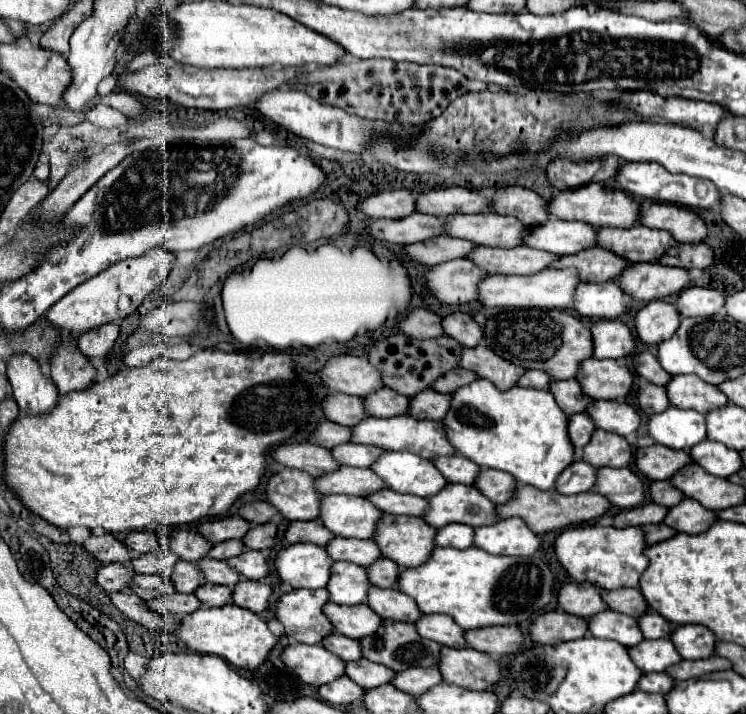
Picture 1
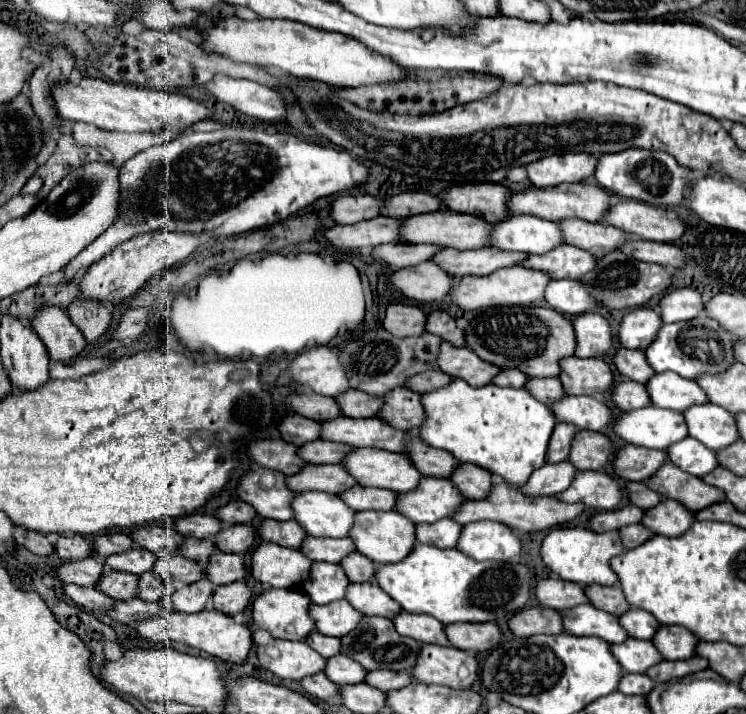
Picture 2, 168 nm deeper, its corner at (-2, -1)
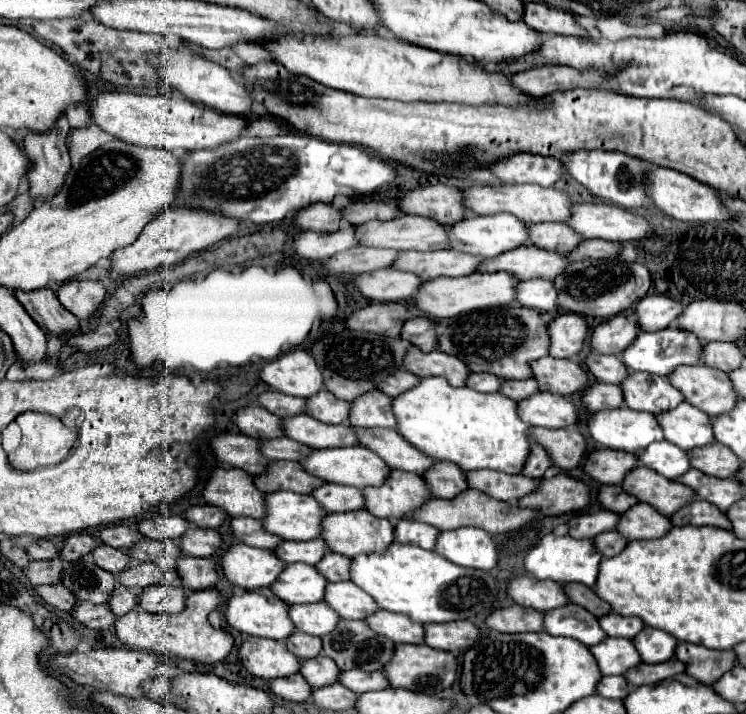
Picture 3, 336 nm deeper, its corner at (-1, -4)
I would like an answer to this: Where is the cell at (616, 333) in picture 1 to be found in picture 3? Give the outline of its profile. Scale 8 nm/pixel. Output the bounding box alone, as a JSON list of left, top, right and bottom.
[548,314,588,358]

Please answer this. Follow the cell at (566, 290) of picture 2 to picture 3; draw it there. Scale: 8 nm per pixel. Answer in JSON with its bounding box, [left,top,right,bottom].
[516,280,558,312]

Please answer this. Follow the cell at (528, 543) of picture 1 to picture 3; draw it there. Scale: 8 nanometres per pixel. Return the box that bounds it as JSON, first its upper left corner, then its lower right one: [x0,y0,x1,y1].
[434,528,498,570]

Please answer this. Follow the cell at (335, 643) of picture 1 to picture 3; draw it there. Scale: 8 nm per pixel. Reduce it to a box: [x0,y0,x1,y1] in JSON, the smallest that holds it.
[284,632,322,658]

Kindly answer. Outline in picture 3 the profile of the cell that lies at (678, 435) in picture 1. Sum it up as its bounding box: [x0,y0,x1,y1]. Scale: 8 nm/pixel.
[588,406,662,452]

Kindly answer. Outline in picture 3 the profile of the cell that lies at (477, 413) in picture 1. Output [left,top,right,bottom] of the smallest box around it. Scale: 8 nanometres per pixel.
[392,378,532,474]

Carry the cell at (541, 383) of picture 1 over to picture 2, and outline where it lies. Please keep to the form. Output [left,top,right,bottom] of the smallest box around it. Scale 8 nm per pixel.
[493,369,529,387]

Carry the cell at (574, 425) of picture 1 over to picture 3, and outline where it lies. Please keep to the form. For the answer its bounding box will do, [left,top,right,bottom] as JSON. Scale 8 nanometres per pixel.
[522,444,550,478]

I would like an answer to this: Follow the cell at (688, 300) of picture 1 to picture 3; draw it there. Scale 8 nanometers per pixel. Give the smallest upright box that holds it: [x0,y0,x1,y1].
[634,296,682,332]

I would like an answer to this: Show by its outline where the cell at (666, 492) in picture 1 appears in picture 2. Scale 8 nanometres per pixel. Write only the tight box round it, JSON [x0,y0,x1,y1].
[627,483,665,509]

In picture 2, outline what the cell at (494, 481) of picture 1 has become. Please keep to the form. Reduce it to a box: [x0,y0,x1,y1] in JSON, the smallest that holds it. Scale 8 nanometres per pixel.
[451,463,491,499]

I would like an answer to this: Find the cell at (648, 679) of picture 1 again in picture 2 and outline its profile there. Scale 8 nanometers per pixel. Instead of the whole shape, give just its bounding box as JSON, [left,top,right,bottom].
[619,675,655,695]

